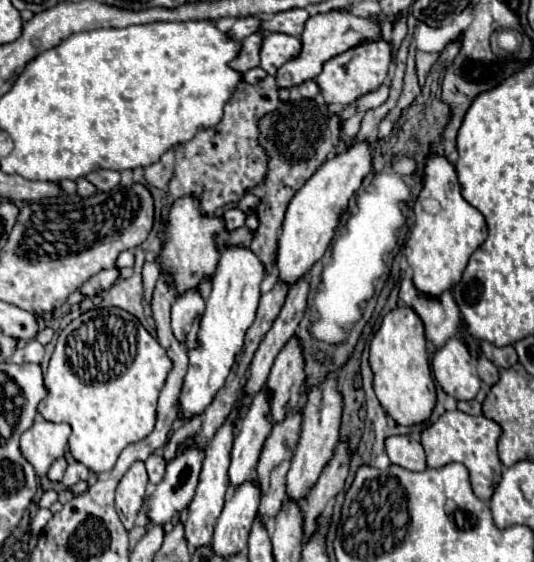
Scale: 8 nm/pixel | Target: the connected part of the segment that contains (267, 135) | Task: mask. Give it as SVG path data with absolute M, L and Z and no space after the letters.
M315 98L279 102L279 108L259 120L259 146L265 150L269 162L265 182L249 190L259 198L255 208L255 214L259 216L259 228L255 230L251 252L263 262L265 268L275 264L277 236L283 224L283 212L287 210L291 196L305 184L305 180L311 178L319 164L335 154L341 134L341 118L329 112L327 104L319 104Z

